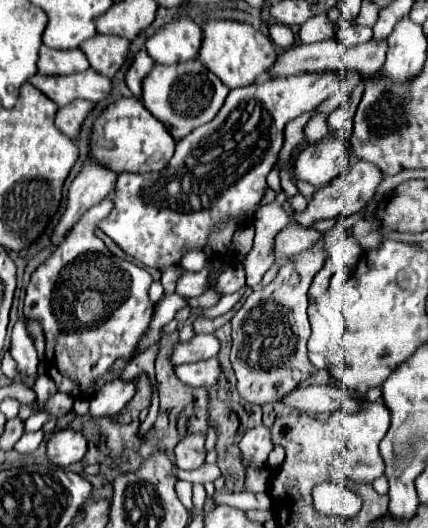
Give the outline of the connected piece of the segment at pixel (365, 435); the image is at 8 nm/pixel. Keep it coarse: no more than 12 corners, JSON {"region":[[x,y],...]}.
{"region":[[346,391],[360,409],[336,413],[346,435],[340,477],[372,483],[384,473],[378,443],[390,427],[382,401]]}

